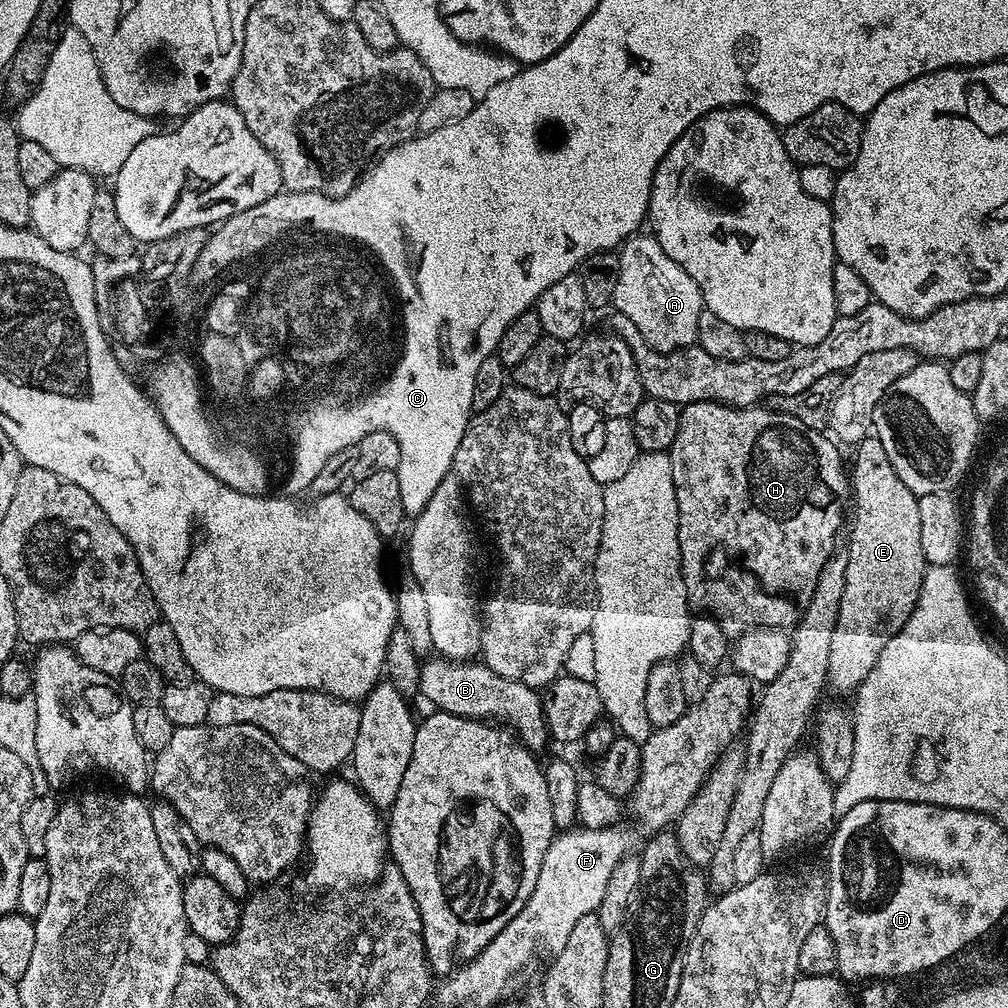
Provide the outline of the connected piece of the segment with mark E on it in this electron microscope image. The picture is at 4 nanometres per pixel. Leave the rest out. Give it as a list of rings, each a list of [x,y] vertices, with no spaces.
[[[870,434],[859,444],[855,445],[854,452],[856,457],[853,458],[850,468],[850,496],[854,501],[856,499],[856,513],[851,513],[850,524],[852,520],[852,534],[848,538],[848,549],[846,555],[846,590],[842,590],[842,606],[838,610],[838,622],[834,626],[834,638],[830,641],[830,670],[828,671],[829,689],[837,688],[840,692],[855,693],[860,684],[868,677],[870,670],[874,670],[874,662],[878,662],[878,654],[882,654],[882,650],[886,650],[886,642],[890,642],[890,638],[894,638],[902,630],[902,626],[906,626],[906,622],[910,618],[910,614],[914,610],[914,606],[920,597],[922,590],[922,582],[924,581],[924,555],[922,554],[922,529],[918,515],[919,496],[915,496],[910,490],[910,486],[906,486],[906,482],[902,482],[902,478],[898,478],[898,470],[894,470],[894,466],[890,466],[890,457],[887,456],[882,442],[874,434]]]

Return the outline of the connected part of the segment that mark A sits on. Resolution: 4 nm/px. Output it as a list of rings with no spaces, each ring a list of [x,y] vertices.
[[[633,234],[619,249],[620,273],[612,304],[621,316],[638,326],[638,334],[659,352],[675,352],[696,344],[698,318],[706,311],[698,282],[662,250],[651,234]]]

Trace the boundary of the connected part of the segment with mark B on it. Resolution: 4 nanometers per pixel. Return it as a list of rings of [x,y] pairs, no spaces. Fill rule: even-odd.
[[[439,654],[425,659],[420,665],[419,695],[425,696],[433,704],[431,706],[433,709],[449,712],[455,716],[468,716],[472,720],[483,720],[485,722],[507,722],[514,729],[516,735],[520,737],[520,741],[537,754],[543,753],[543,748],[550,744],[548,723],[544,717],[544,701],[541,693],[522,682],[514,682],[510,678],[502,678],[502,674],[494,674],[494,670],[490,670],[488,665],[483,662],[445,660]]]

